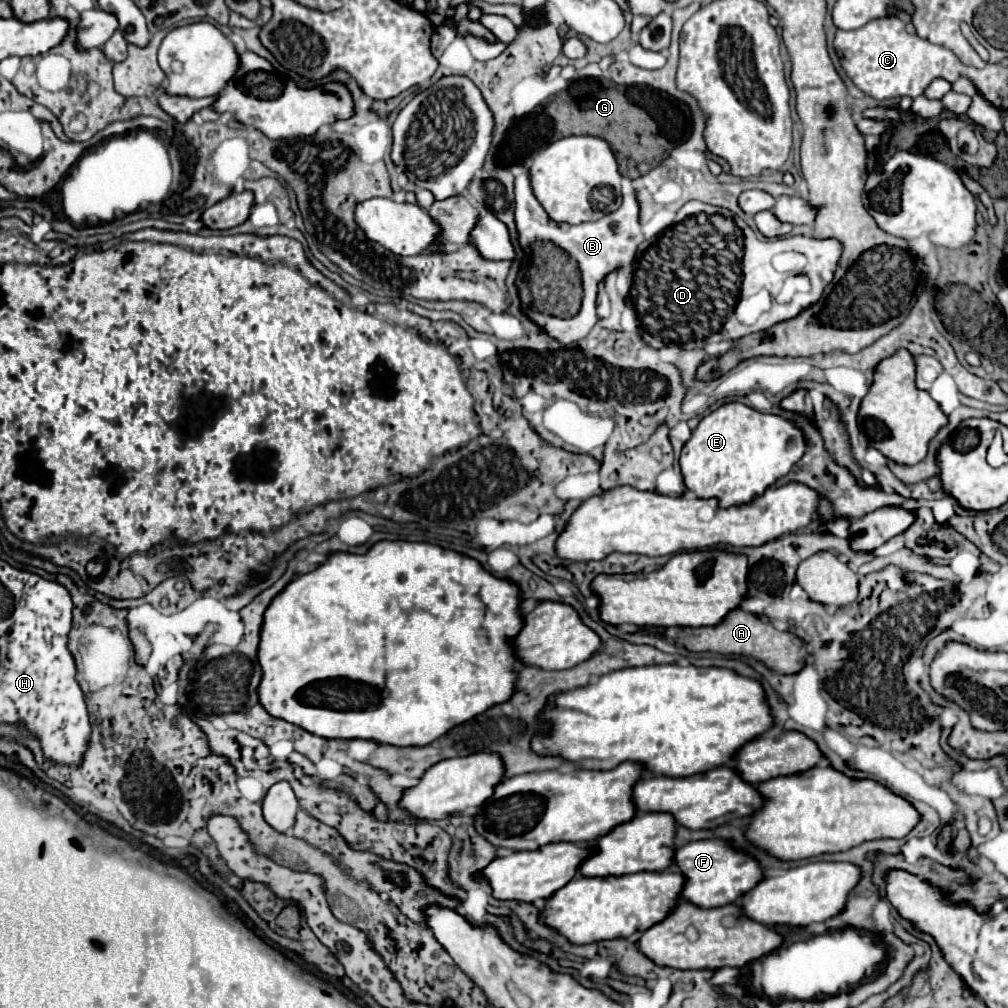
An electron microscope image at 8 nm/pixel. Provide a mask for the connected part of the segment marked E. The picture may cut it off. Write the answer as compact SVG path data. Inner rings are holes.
M728 402L700 420L678 462L686 490L702 500L716 498L720 508L732 508L762 496L774 480L792 470L804 448L804 434L792 422L774 414L762 414L740 402Z

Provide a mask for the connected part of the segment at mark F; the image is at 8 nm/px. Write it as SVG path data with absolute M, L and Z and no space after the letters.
M724 840L688 842L676 850L674 862L684 876L680 898L690 900L700 908L716 908L736 902L736 896L740 896L740 892L748 892L748 888L752 888L752 884L756 884L762 876L762 870L754 858L730 848Z

